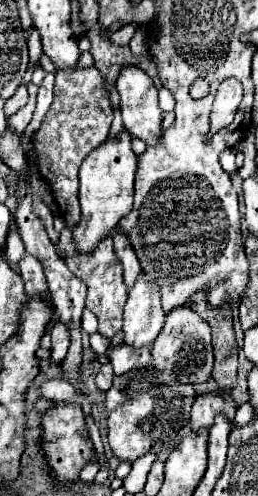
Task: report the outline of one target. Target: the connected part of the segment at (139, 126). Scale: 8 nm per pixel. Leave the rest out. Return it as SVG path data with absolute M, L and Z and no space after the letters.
M125 67L117 79L125 129L147 145L159 143L163 111L157 103L157 87L139 67Z

